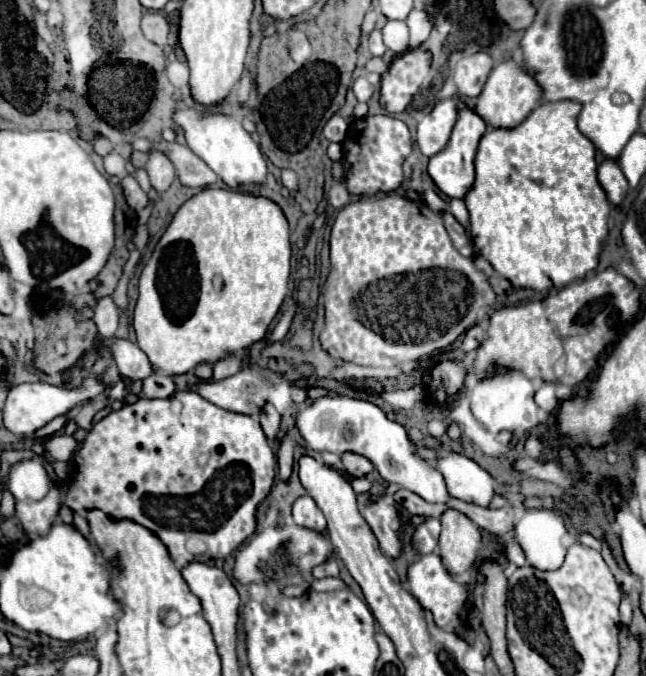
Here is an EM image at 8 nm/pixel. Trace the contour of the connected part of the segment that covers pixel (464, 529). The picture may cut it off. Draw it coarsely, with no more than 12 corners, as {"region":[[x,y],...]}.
{"region":[[455,509],[441,515],[439,553],[453,575],[477,559],[481,529]]}

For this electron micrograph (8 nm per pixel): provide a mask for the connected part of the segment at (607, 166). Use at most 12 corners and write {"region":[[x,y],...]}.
{"region":[[615,159],[599,165],[599,183],[613,205],[623,203],[627,179]]}

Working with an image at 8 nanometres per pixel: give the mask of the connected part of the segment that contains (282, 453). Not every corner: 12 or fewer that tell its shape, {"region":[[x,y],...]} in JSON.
{"region":[[281,441],[277,451],[279,477],[293,469],[293,441]]}

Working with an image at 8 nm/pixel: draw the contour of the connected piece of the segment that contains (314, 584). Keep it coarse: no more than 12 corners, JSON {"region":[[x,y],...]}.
{"region":[[339,577],[311,581],[313,591],[345,587]]}

